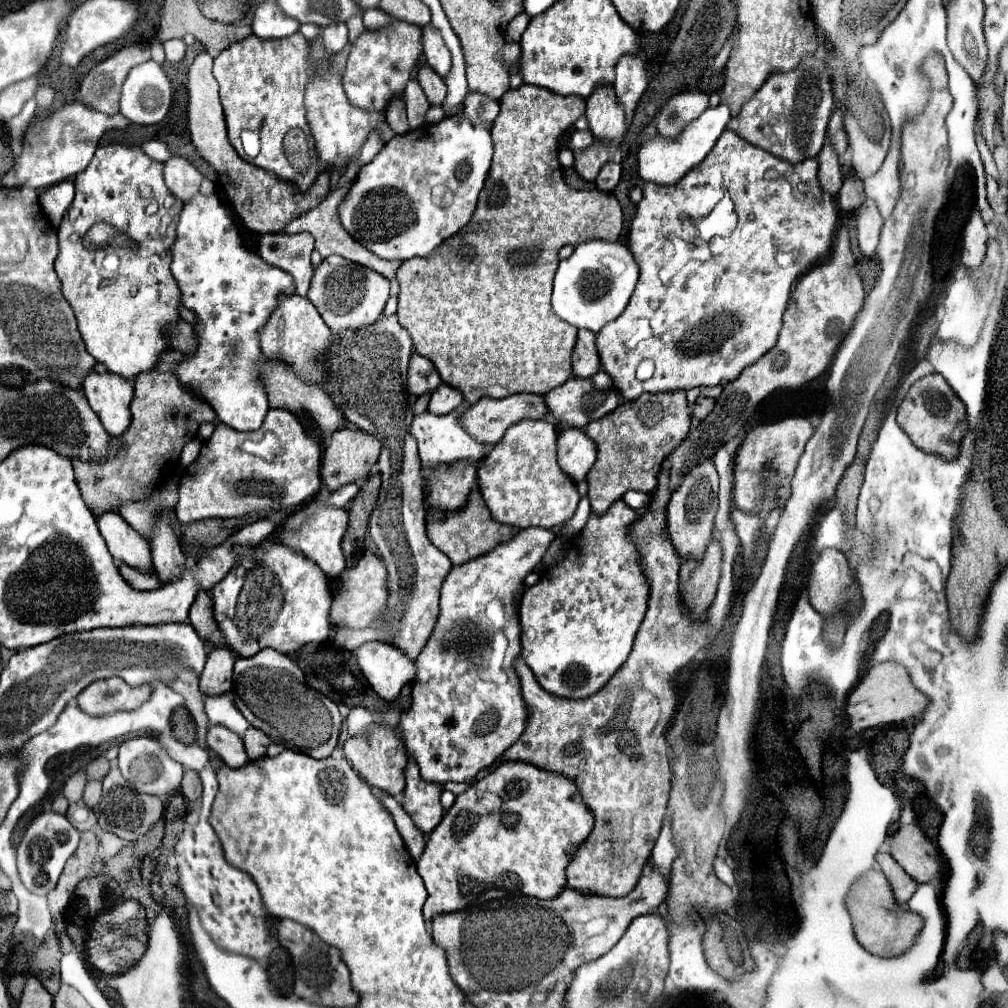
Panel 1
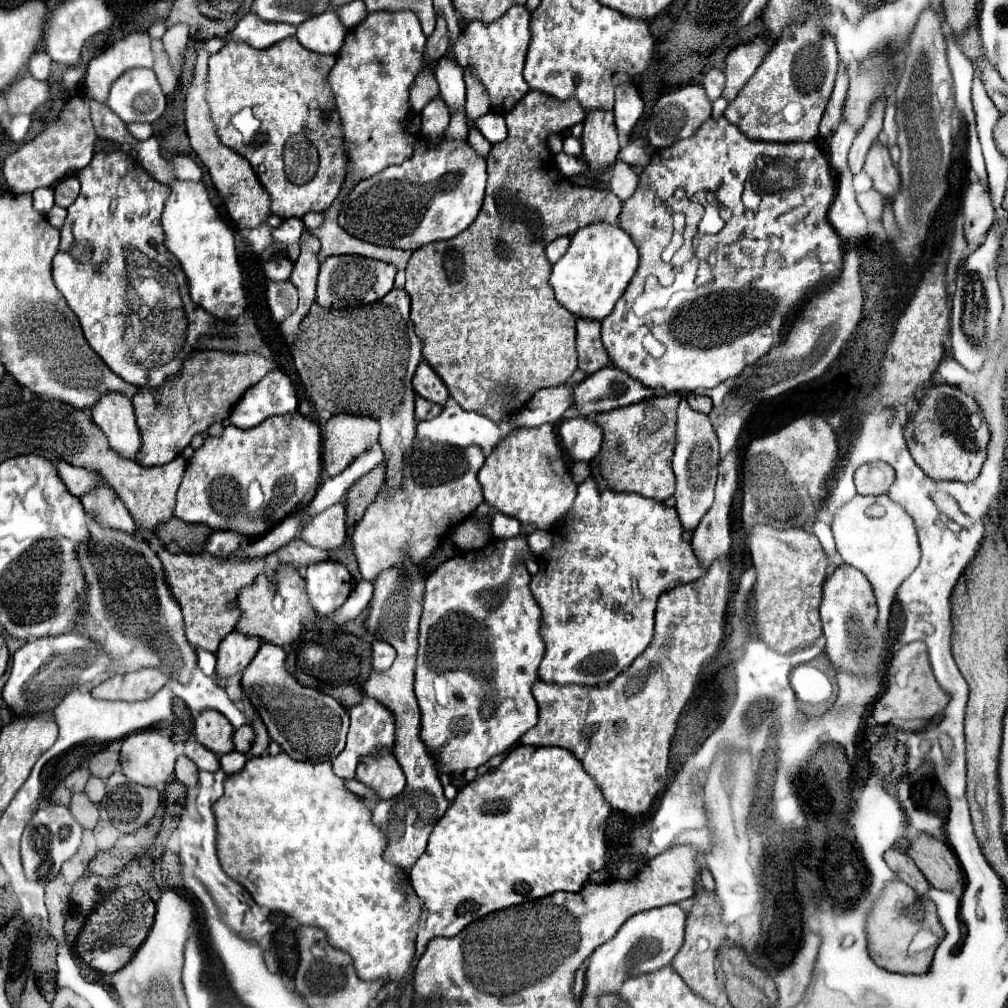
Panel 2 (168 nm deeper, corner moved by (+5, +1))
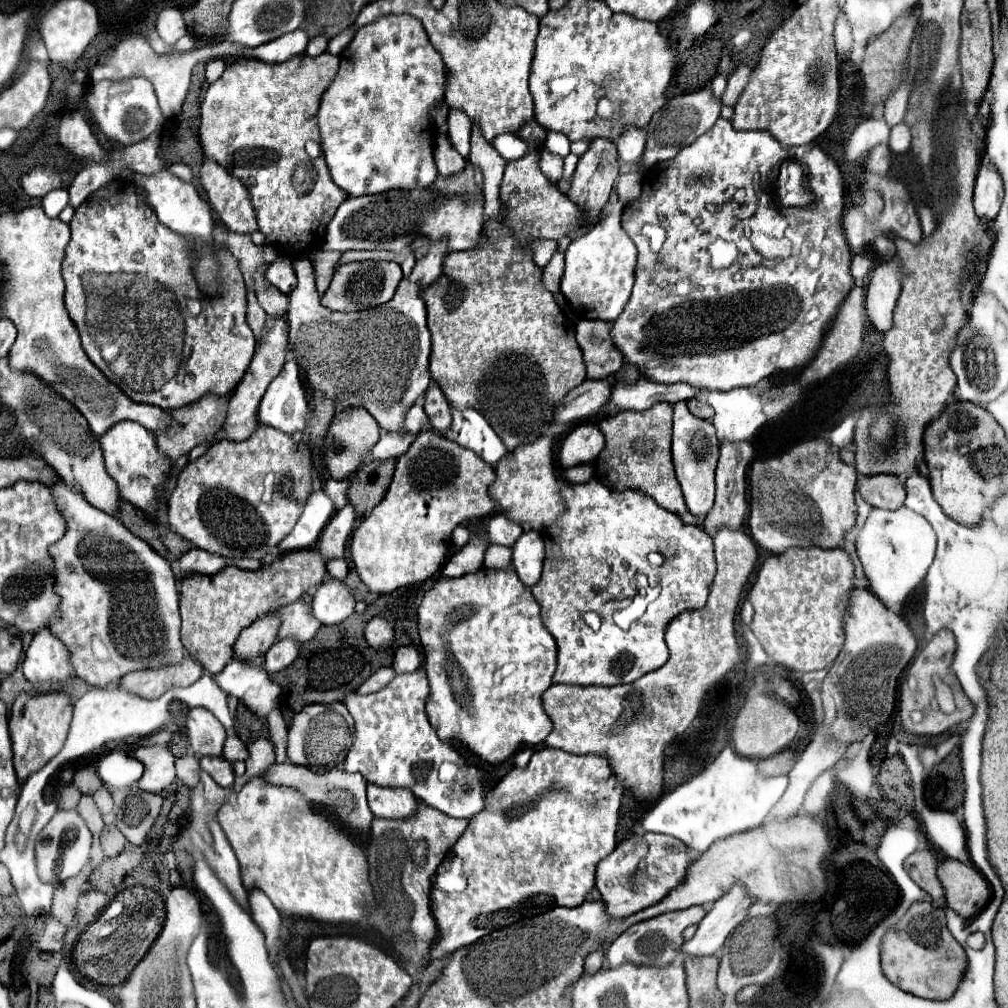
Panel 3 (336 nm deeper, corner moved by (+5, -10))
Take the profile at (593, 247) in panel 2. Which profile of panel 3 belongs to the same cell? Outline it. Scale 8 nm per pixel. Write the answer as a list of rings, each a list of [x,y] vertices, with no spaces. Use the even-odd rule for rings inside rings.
[[[611,199],[609,205],[603,209],[601,221],[577,239],[573,239],[569,249],[565,251],[565,273],[561,279],[561,291],[565,293],[565,299],[571,303],[573,311],[579,311],[587,319],[615,321],[631,295],[637,249],[621,227],[623,207],[625,205],[619,199]]]

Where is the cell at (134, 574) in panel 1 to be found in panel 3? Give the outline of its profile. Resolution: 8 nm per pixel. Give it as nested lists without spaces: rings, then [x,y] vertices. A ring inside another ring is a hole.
[[[303,549],[303,551],[289,551],[285,553],[281,559],[273,561],[271,565],[261,567],[259,571],[243,571],[237,567],[225,567],[215,575],[193,575],[181,581],[181,641],[185,645],[185,649],[195,655],[203,667],[209,673],[221,673],[223,667],[233,659],[233,645],[239,637],[239,633],[249,627],[259,615],[263,615],[263,611],[271,611],[271,599],[275,599],[275,603],[279,603],[279,607],[297,601],[305,591],[309,591],[311,587],[317,587],[323,583],[323,575],[327,573],[325,569],[325,561],[321,559],[319,551],[315,549]]]

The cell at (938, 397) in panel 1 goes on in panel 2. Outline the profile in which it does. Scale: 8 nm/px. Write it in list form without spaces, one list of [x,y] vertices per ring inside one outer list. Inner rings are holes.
[[[931,384],[923,398],[917,404],[913,416],[909,416],[905,424],[905,442],[915,458],[915,462],[927,472],[931,478],[941,480],[973,480],[979,474],[979,468],[985,460],[985,448],[989,442],[987,424],[975,404],[973,398],[963,394],[959,388],[949,384]],[[975,414],[975,428],[973,428]]]

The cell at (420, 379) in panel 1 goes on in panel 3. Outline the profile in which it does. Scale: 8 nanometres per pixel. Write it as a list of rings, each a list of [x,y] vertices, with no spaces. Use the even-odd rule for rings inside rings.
[[[433,385],[427,389],[425,393],[425,413],[431,421],[431,427],[435,431],[445,433],[451,427],[451,407],[449,401],[445,399],[443,391],[439,389],[439,385]]]

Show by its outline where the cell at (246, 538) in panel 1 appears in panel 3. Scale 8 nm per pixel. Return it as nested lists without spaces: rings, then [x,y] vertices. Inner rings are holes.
[[[189,549],[181,559],[177,561],[177,579],[183,581],[189,575],[213,575],[225,567],[227,559],[221,555],[211,555],[203,549]]]

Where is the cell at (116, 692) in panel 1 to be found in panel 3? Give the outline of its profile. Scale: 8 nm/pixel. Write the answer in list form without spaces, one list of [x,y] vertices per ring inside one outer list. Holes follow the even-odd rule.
[[[187,653],[175,665],[165,665],[159,669],[131,671],[121,679],[121,683],[131,693],[143,695],[145,699],[153,699],[153,697],[161,697],[171,687],[187,687],[195,683],[203,675],[203,671],[205,669],[199,663],[199,659]]]

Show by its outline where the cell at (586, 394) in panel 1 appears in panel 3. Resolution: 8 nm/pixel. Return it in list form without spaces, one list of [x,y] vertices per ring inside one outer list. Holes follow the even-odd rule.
[[[643,377],[631,385],[615,383],[611,393],[613,395],[609,399],[609,407],[613,411],[623,411],[623,409],[625,411],[647,411],[659,401],[667,401],[671,405],[677,401],[689,401],[691,397],[699,395],[701,389],[691,387],[687,383],[673,383],[673,385],[655,383]]]

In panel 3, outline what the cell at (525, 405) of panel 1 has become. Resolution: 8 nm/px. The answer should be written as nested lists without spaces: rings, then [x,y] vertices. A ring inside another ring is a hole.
[[[587,379],[567,393],[565,403],[555,409],[557,423],[571,423],[585,419],[603,409],[611,397],[611,383],[605,379]]]

